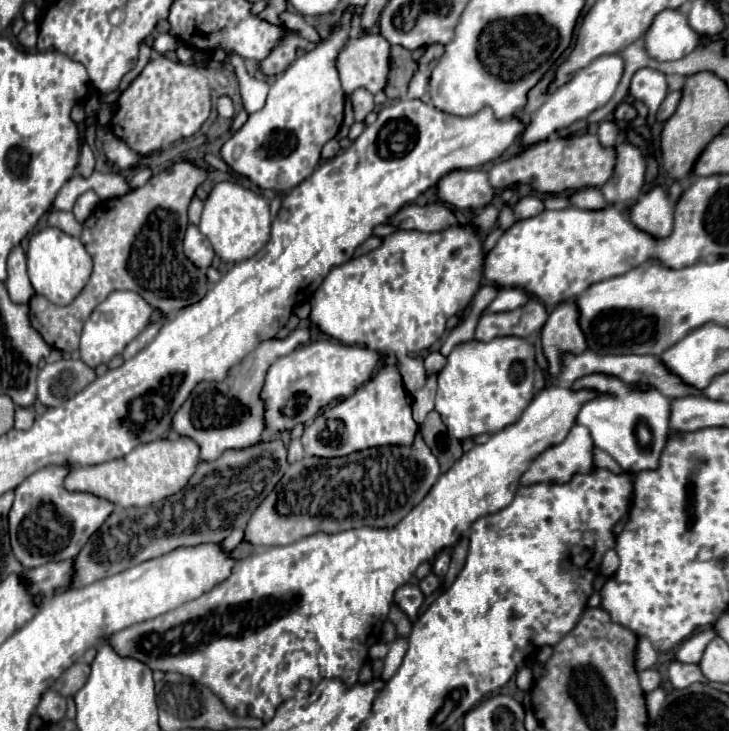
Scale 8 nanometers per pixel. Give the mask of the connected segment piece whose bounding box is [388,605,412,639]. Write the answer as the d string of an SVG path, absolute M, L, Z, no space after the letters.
M392 605L392 609L390 609L390 621L396 625L396 631L398 631L398 637L408 637L410 635L410 629L412 629L412 623L410 623L410 619L396 607L396 605Z

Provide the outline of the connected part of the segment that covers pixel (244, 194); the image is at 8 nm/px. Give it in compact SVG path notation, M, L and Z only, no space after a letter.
M222 181L212 187L204 199L200 231L210 239L214 253L222 261L244 261L256 255L270 239L270 209L268 201L240 183Z

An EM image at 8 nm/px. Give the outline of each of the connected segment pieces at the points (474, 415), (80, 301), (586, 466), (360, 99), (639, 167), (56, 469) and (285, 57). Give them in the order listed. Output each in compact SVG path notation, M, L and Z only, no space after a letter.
M494 337L488 343L468 341L456 345L448 355L448 365L438 373L438 393L436 393L436 411L440 413L448 433L458 441L476 437L482 433L498 433L504 425L520 419L520 413L528 407L534 397L534 345L528 339L520 337Z
M174 163L170 169L154 175L144 187L134 189L122 197L102 201L86 219L80 235L86 251L94 261L94 271L80 295L66 307L50 303L42 295L30 299L30 323L44 337L44 341L64 353L78 349L84 321L92 309L102 303L112 291L134 291L150 303L154 311L162 313L164 321L210 291L206 271L192 265L182 251L182 237L188 225L186 209L194 197L196 187L206 179L206 173L192 163Z
M574 425L560 445L548 447L522 475L524 485L532 483L564 483L574 473L590 473L592 463L592 437L584 425Z
M356 89L350 97L352 97L352 105L354 105L354 119L364 121L364 117L374 109L372 93L368 93L366 89Z
M618 141L614 151L616 151L614 175L606 181L606 185L600 187L600 191L606 197L608 205L620 203L624 207L630 207L632 203L636 203L644 187L646 157L642 149L630 141Z
M50 465L30 475L16 489L10 515L10 545L16 559L26 569L46 565L48 561L66 561L76 557L90 535L100 529L100 525L116 509L116 505L108 499L100 499L92 493L66 491L62 483L68 473L68 465Z
M288 35L286 39L282 39L282 43L270 53L270 57L266 57L260 63L264 75L278 75L278 73L282 73L296 59L298 43L300 43L298 35Z

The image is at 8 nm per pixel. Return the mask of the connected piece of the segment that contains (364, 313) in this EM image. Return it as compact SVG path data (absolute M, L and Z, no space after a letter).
M452 225L438 233L394 231L392 235L384 237L382 245L372 253L360 259L350 259L328 273L320 289L316 289L310 299L310 319L326 335L346 345L364 345L368 349L394 355L420 353L442 337L446 331L446 321L452 315L470 305L472 297L480 289L482 265L484 249L472 225Z

